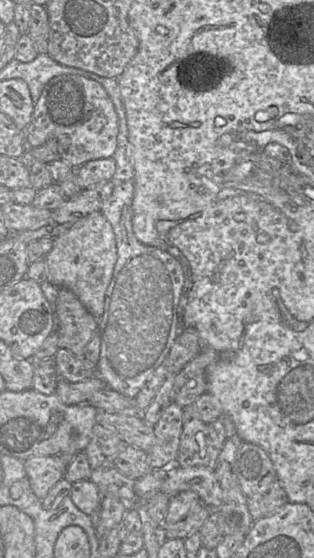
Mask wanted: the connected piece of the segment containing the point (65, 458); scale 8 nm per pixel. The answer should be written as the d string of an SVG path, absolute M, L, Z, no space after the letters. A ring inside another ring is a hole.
M75 454L56 456L34 456L23 461L29 483L34 494L42 500L50 489L65 478L67 465Z

